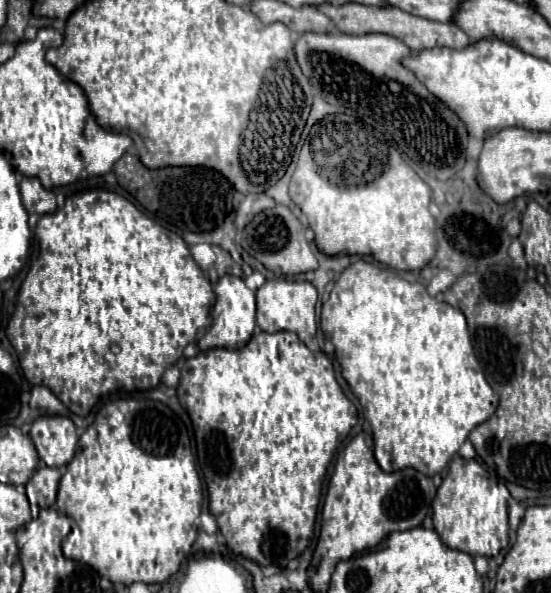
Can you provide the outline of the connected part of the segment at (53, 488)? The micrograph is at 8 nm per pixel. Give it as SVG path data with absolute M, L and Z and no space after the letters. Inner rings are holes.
M40 466L26 484L26 495L30 503L32 518L37 518L42 508L56 504L60 472L50 466Z

